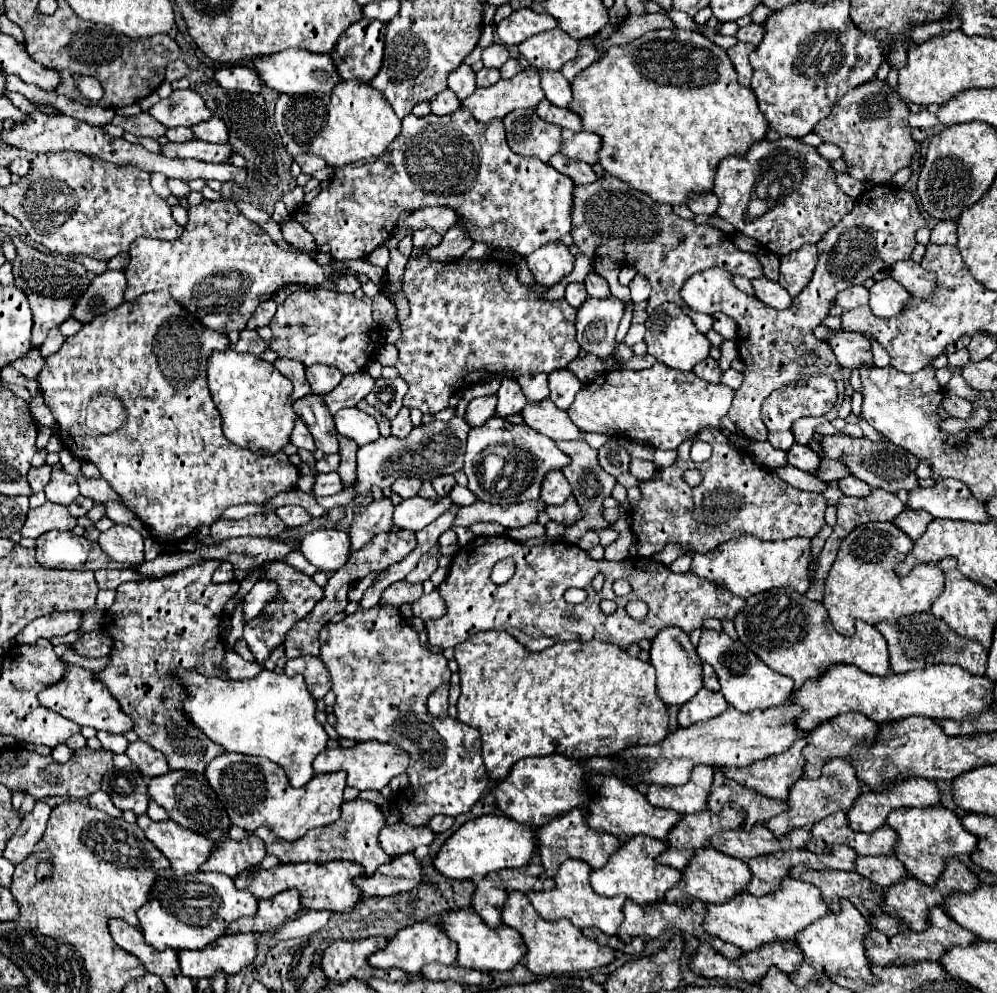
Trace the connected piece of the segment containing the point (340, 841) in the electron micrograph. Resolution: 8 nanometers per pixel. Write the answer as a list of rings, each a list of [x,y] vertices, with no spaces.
[[[356,798],[356,800],[342,804],[342,816],[336,822],[314,828],[304,838],[298,838],[296,842],[284,842],[282,838],[276,838],[272,830],[268,828],[256,830],[256,836],[262,838],[268,854],[274,854],[282,864],[298,864],[298,862],[318,862],[318,864],[322,862],[324,864],[332,860],[348,860],[348,862],[358,862],[360,866],[364,866],[366,876],[372,876],[380,864],[386,864],[392,860],[388,858],[388,854],[384,854],[378,842],[378,834],[384,826],[386,826],[386,818],[382,810],[374,802]]]

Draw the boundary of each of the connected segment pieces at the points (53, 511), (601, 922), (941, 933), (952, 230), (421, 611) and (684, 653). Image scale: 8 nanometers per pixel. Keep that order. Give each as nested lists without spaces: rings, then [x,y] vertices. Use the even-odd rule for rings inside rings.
[[[46,502],[40,508],[34,508],[28,512],[26,524],[22,526],[20,534],[24,538],[38,538],[40,534],[56,528],[56,530],[72,530],[76,526],[76,518],[68,512],[68,508]]]
[[[566,860],[564,866],[558,868],[556,876],[554,876],[554,882],[556,882],[556,888],[550,890],[550,892],[528,892],[528,900],[532,902],[532,906],[536,908],[536,912],[542,916],[542,918],[548,918],[548,920],[560,920],[560,918],[566,918],[570,920],[576,928],[598,928],[602,930],[604,934],[608,936],[614,936],[624,920],[624,914],[622,914],[622,906],[624,906],[624,896],[614,896],[614,898],[604,898],[604,896],[598,896],[592,888],[590,888],[590,882],[588,882],[588,876],[592,874],[592,868],[586,864],[586,862],[580,862],[580,860]]]
[[[934,908],[930,912],[930,928],[924,930],[924,932],[900,932],[892,938],[888,938],[886,934],[878,932],[878,930],[872,930],[868,934],[868,938],[864,940],[866,944],[866,956],[872,964],[876,966],[910,966],[912,962],[918,962],[918,960],[932,960],[932,962],[940,962],[942,956],[952,950],[954,946],[972,946],[974,942],[978,942],[976,934],[964,930],[958,922],[954,922],[942,908]]]
[[[956,220],[938,222],[932,228],[930,242],[932,244],[956,244],[958,242],[958,224],[956,224]]]
[[[434,590],[430,594],[424,594],[422,598],[418,598],[416,602],[412,602],[412,612],[414,616],[422,618],[424,622],[428,620],[436,620],[436,618],[442,618],[446,614],[446,602],[444,598],[440,598],[440,592]]]
[[[664,628],[658,632],[658,636],[652,640],[650,648],[650,664],[656,668],[656,692],[658,698],[666,706],[684,706],[690,702],[698,690],[702,688],[702,662],[696,654],[696,648],[692,646],[686,632],[678,628]]]

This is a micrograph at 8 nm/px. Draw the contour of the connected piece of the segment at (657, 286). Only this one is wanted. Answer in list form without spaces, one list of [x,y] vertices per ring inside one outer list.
[[[604,174],[604,178],[594,184],[576,186],[576,198],[572,204],[572,238],[574,246],[578,246],[578,256],[588,256],[590,260],[596,256],[608,256],[620,266],[632,266],[638,274],[642,274],[652,286],[646,306],[648,314],[652,314],[656,306],[674,302],[692,318],[702,334],[712,330],[712,316],[690,310],[680,298],[682,284],[694,272],[716,266],[748,280],[764,276],[756,254],[736,248],[730,234],[708,224],[698,226],[692,220],[684,220],[672,212],[670,204],[658,204],[648,194],[632,190],[626,182],[610,174]]]

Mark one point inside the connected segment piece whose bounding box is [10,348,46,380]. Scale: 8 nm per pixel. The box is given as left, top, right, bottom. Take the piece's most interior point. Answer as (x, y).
(33, 362)

